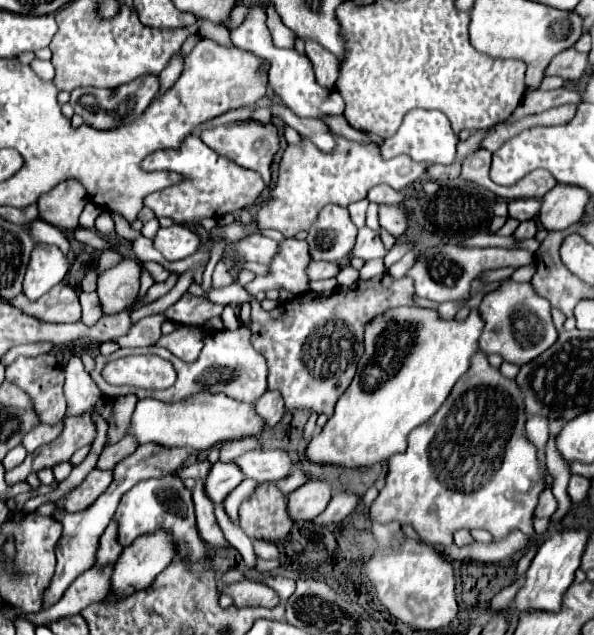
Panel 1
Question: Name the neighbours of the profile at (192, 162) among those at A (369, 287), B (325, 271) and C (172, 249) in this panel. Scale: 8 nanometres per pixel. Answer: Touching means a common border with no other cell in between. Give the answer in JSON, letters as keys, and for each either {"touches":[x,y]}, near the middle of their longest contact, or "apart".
{"A":"apart","B":"apart","C":{"touches":[185,225]}}

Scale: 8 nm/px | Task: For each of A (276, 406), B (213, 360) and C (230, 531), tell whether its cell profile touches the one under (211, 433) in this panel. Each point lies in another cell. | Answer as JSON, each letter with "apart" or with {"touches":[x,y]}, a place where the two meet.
{"A":{"touches":[259,415]},"B":{"touches":[196,393]},"C":"apart"}

